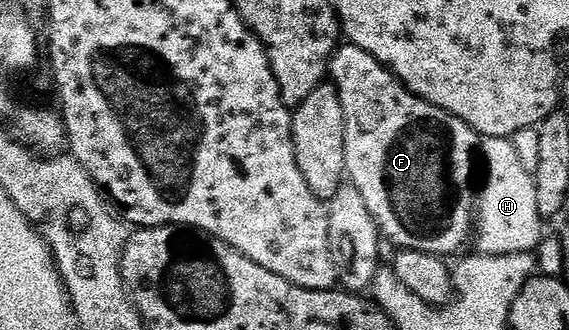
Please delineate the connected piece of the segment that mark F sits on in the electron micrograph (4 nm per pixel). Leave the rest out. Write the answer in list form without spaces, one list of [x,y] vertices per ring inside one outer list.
[[[353,45],[339,46],[334,52],[330,62],[329,78],[336,90],[340,93],[340,105],[344,105],[344,157],[346,158],[346,173],[349,186],[354,187],[364,197],[364,205],[368,205],[368,213],[372,213],[374,224],[378,226],[381,238],[395,243],[395,248],[403,251],[419,251],[432,253],[443,257],[451,257],[466,242],[471,242],[476,231],[476,187],[474,191],[474,150],[479,150],[480,137],[460,117],[432,105],[421,99],[419,95],[412,94],[376,57],[364,53],[364,49]]]

